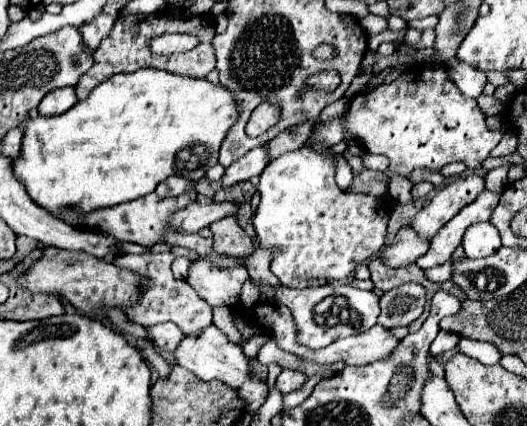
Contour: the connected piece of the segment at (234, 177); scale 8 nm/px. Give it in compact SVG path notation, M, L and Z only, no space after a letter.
M257 146L225 170L221 184L227 188L227 186L233 186L233 184L251 180L253 176L259 176L261 170L267 168L269 162L271 162L271 158L269 158L269 152L267 152L267 146Z

